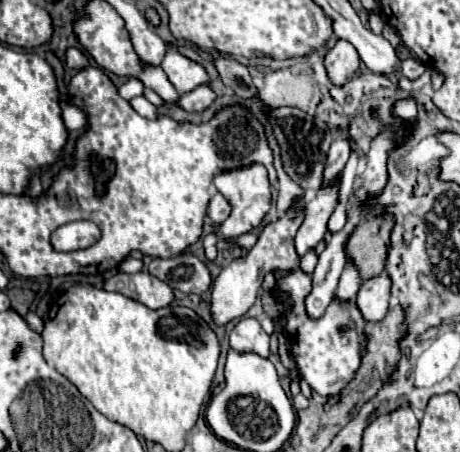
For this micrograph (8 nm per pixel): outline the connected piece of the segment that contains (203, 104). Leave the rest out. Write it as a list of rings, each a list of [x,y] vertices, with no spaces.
[[[209,85],[197,87],[197,91],[191,91],[189,95],[181,95],[181,109],[185,111],[205,111],[213,105],[217,99],[217,93]]]

